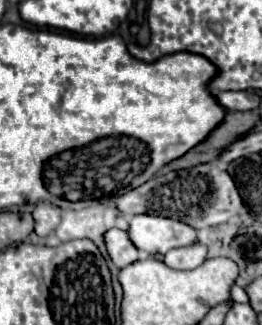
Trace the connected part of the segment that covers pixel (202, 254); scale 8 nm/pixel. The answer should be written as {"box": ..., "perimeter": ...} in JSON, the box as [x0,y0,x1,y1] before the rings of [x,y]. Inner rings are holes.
{"box":[164,243,206,269],"perimeter":[[[194,243],[188,247],[178,247],[178,249],[170,249],[164,255],[164,263],[172,269],[196,269],[204,259],[206,259],[206,245],[204,243]]]}

